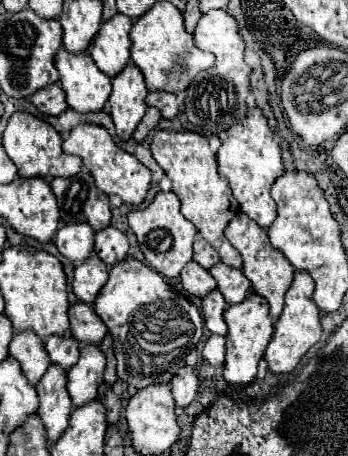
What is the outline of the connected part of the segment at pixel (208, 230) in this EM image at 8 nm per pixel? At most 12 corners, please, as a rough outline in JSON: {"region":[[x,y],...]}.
{"region":[[155,131],[151,153],[181,213],[225,265],[223,235],[239,213],[207,137]]}

